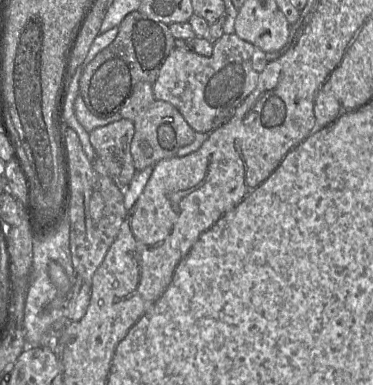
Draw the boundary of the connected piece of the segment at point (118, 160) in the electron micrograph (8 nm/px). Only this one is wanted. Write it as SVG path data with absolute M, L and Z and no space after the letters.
M124 118L89 133L96 155L106 167L108 176L121 188L128 187L136 173L130 150L134 133L134 122Z

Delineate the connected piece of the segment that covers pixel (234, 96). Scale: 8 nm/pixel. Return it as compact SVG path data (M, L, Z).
M235 33L224 34L215 42L210 57L175 48L153 84L154 96L175 106L195 132L210 133L253 92L267 63L264 51Z

